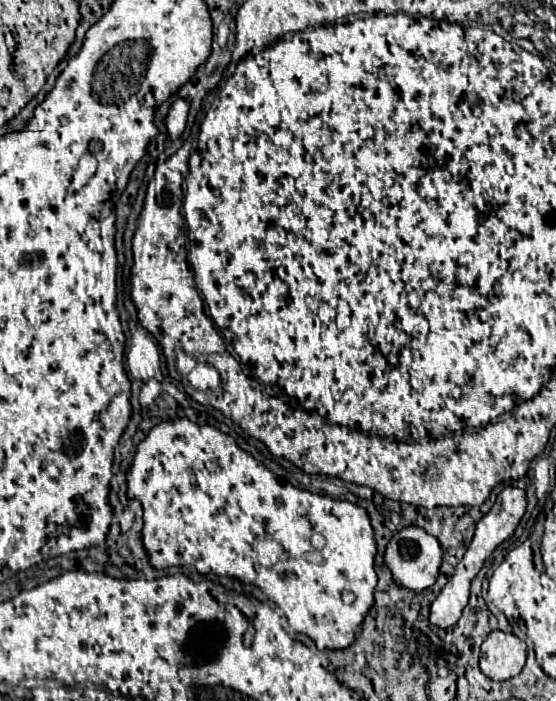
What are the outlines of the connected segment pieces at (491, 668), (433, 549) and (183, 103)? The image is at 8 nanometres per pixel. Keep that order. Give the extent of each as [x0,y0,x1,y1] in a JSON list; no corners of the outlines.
[[479,630,527,680],[385,526,443,594],[165,98,189,140]]

